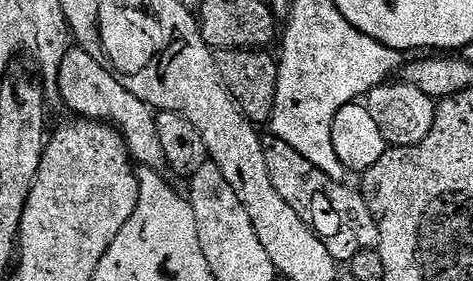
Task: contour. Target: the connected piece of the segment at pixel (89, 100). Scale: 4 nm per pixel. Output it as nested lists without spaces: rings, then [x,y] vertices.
[[[79,47],[69,48],[60,64],[60,95],[65,103],[81,118],[92,121],[103,121],[118,130],[128,145],[135,164],[145,169],[163,170],[166,166],[166,155],[162,155],[162,143],[158,143],[156,113],[151,105],[146,104],[138,95],[130,95],[94,55]]]

